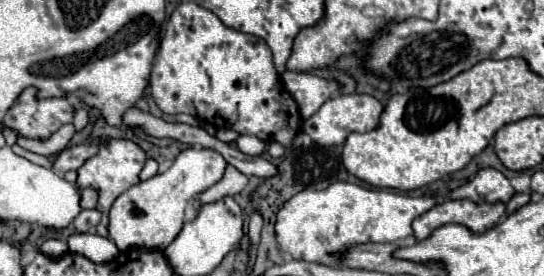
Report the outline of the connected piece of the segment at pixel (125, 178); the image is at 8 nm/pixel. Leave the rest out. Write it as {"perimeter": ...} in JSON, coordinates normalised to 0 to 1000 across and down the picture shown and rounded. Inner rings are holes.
{"perimeter":[[[193,504],[182,518],[182,547],[178,562],[171,562],[167,576],[160,576],[160,591],[153,591],[153,605],[142,612],[142,685],[156,685],[156,678],[171,678],[182,699],[182,728],[178,728],[178,757],[200,764],[200,750],[208,743],[208,728],[233,692],[233,678],[252,670],[256,663],[256,627],[267,598],[267,547],[237,511],[237,504]]]}

